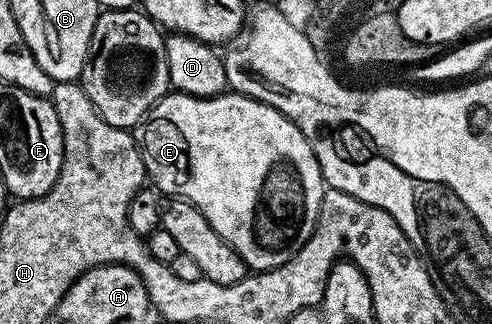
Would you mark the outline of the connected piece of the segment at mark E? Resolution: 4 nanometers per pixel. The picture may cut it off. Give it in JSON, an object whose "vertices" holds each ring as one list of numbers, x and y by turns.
{"vertices":[[169,91,151,109,139,126,138,144,140,154,144,156,144,167,151,184,161,194,167,195,169,193,167,195,169,198,189,201,191,205,198,207,198,211,202,211,202,215,206,215,210,227,214,227,214,231,218,231,218,235,222,235,222,239,226,239,226,243,230,243,230,247,234,247,234,251,238,251,238,255,244,260,244,264,249,270,263,271,286,263,304,246,306,239,310,239,316,226,326,186,324,177,320,174,320,164,306,139,306,135,302,135,302,131,298,131,298,127,285,113,280,113,274,107,270,107,258,99,231,91,222,92,217,97,195,97,189,93]]}

